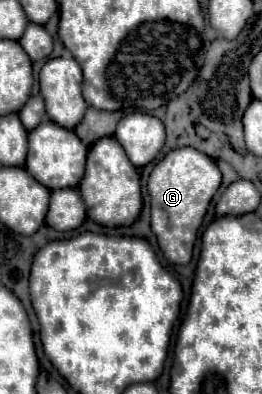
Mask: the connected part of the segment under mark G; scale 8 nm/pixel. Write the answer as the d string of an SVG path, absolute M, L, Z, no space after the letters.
M178 147L170 151L150 173L148 193L150 193L150 213L152 213L152 231L158 239L160 251L170 263L184 265L192 259L192 249L196 241L198 227L206 215L206 209L218 191L222 181L220 169L216 163L194 151L194 147Z

